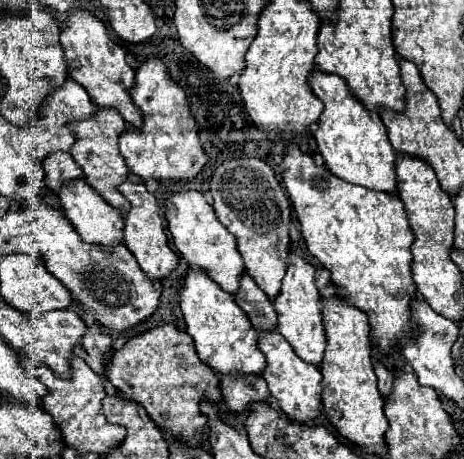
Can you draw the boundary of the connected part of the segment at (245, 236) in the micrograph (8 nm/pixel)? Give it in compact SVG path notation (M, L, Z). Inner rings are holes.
M257 158L227 160L211 178L211 194L219 222L237 238L237 248L245 260L247 274L269 300L277 298L281 292L281 280L289 268L289 224L293 210L273 168Z

